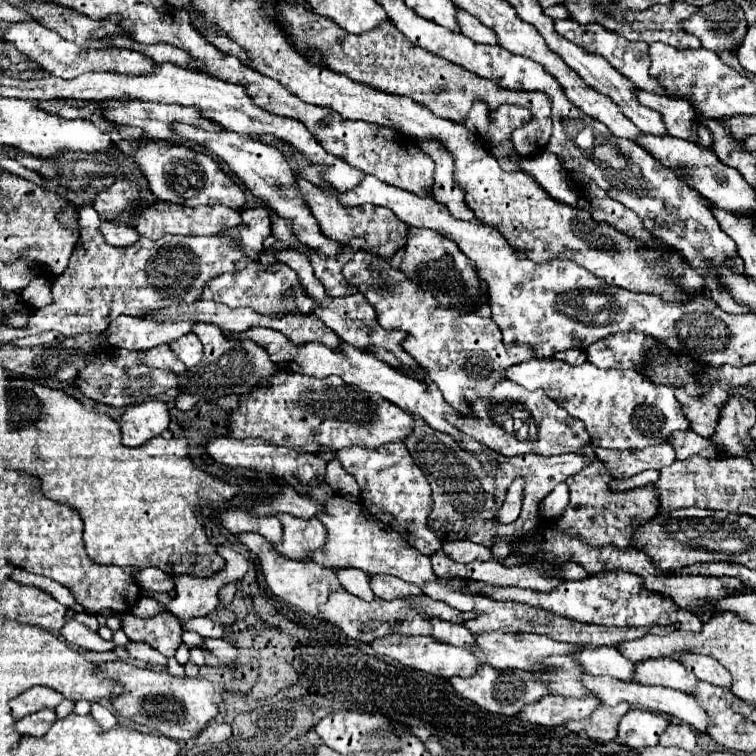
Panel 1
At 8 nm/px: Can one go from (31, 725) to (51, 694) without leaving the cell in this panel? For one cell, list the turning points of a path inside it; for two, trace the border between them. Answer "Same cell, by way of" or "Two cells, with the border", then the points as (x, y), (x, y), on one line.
Two cells, with the border (17, 720), (23, 719), (23, 717), (26, 717), (31, 713), (42, 711), (43, 709), (55, 710)

